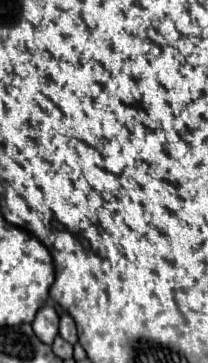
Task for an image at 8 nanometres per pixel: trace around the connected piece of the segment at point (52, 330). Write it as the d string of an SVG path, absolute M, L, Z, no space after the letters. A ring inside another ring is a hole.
M44 306L42 310L38 310L32 328L36 332L36 336L44 342L44 344L52 344L52 340L58 336L58 314L52 306Z

